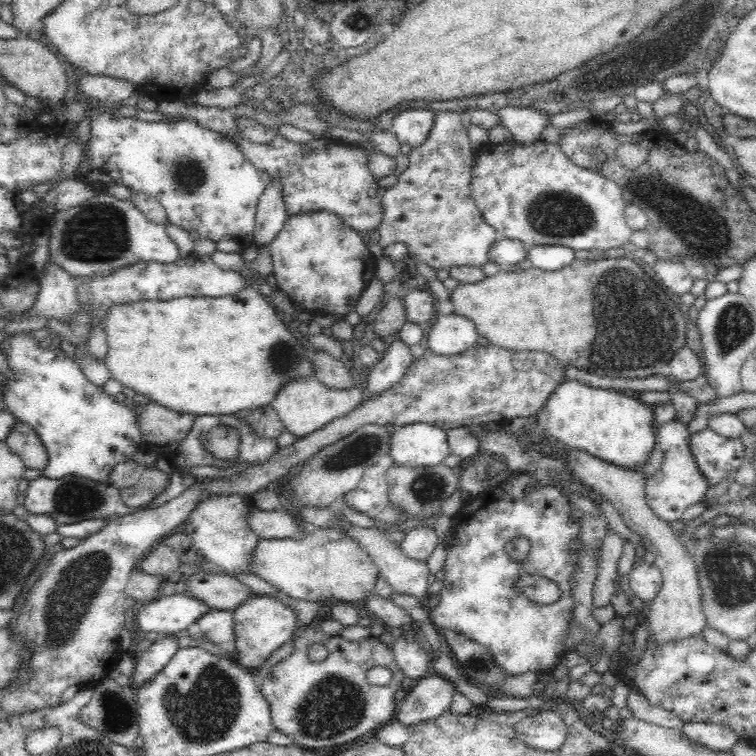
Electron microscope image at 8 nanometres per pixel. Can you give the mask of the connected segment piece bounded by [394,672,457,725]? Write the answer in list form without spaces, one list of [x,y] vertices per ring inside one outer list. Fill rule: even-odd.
[[[431,673],[415,682],[407,697],[397,704],[394,719],[409,725],[417,720],[436,718],[450,707],[454,684],[446,677]]]

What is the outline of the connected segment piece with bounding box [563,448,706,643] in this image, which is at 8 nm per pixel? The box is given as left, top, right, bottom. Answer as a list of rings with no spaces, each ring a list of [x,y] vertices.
[[[563,449],[570,470],[575,471],[586,487],[592,487],[590,491],[598,493],[602,499],[610,502],[626,526],[634,533],[640,534],[654,553],[656,560],[653,564],[662,571],[662,584],[658,594],[651,600],[651,609],[646,616],[650,635],[658,643],[678,637],[700,635],[702,628],[706,626],[706,616],[703,612],[698,569],[694,558],[686,549],[684,540],[672,532],[671,524],[660,520],[648,507],[645,496],[646,481],[640,470],[616,466],[586,454],[583,450]]]

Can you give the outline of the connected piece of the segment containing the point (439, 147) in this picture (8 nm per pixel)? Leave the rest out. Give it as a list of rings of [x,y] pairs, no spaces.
[[[450,110],[433,111],[432,123],[428,138],[420,146],[412,147],[408,154],[408,167],[397,174],[396,183],[377,190],[382,218],[376,230],[376,242],[386,248],[393,242],[404,242],[408,245],[410,256],[420,259],[435,270],[451,266],[482,266],[487,262],[490,245],[498,240],[495,230],[482,218],[476,206],[470,188],[472,167],[476,153],[470,145],[467,128],[462,123],[464,113]]]

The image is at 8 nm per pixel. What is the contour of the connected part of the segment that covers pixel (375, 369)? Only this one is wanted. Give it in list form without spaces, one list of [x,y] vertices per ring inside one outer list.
[[[399,338],[395,340],[388,352],[368,370],[368,384],[364,389],[365,400],[372,400],[380,394],[384,394],[386,390],[390,390],[392,386],[396,386],[414,358],[410,352],[410,348],[406,346]]]

